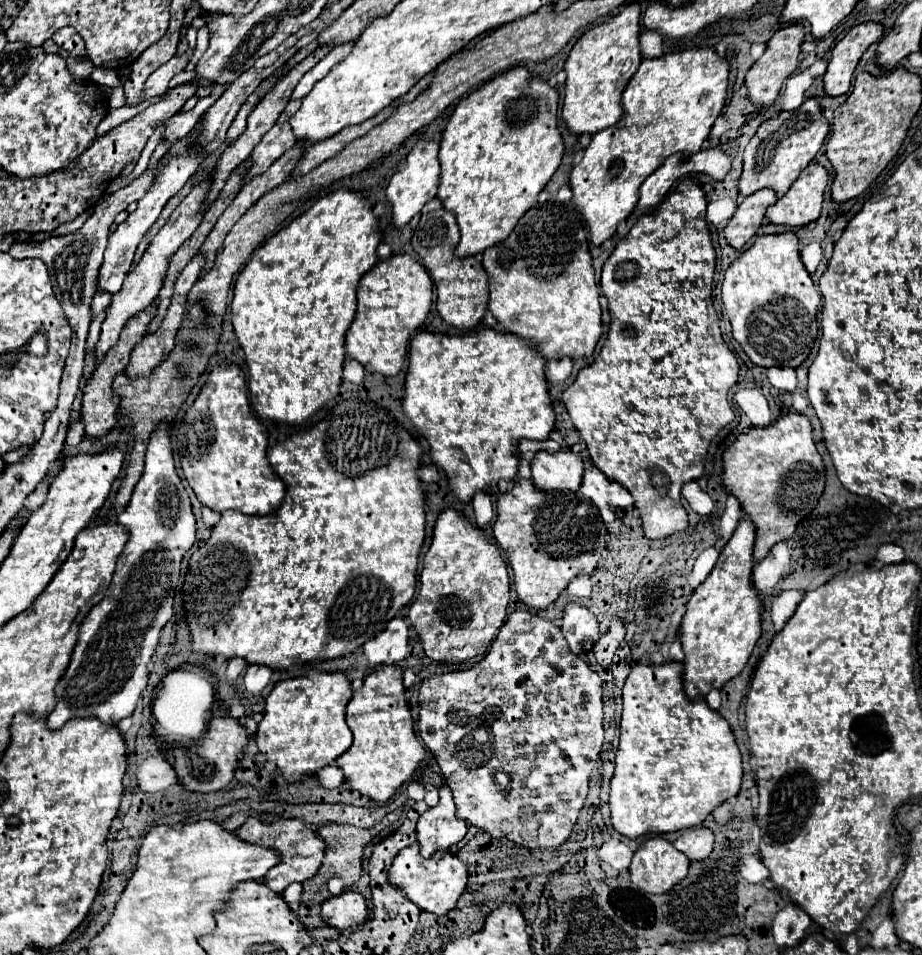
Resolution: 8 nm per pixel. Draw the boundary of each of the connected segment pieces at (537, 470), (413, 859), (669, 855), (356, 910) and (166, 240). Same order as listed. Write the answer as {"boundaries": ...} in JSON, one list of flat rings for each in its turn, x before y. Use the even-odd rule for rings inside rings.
{"boundaries":[[[560,450,556,454,536,452,530,462,532,482,538,490,570,490,576,492,582,482,582,458,572,450]],[[414,842,412,846,406,846,396,858,390,868,390,882,400,886,404,894,414,900,414,904,420,906,420,910,434,912,434,914,446,914,452,910,460,898,460,894,466,888,468,882,468,868,466,864,448,850,438,850,434,856,424,858,420,854,420,844]],[[652,836,652,838,644,840,640,844,640,848,634,852,634,858,632,858,632,864,628,870,630,870,630,878,632,878,634,886,638,886,640,890,650,892,650,894,664,894,678,880,686,878,688,866,690,866,690,860,680,850,674,850,672,842,668,842,660,836]],[[342,892,322,904,322,918,338,930,352,930,368,920,370,908,360,892]],[[208,180,200,182,200,184,178,204,178,208,172,212,170,220,162,226,162,230,152,238,152,242,150,242,148,248,144,250,140,262,130,266,130,270,128,270,128,274,126,274,126,278,124,278,122,288,120,288,116,294,112,294,110,304,108,304,108,308,106,308,106,318,104,318,104,322,102,322,100,340,98,340,96,350,94,350,96,364,100,364,102,358,106,356,106,352,118,342,118,336,120,336,120,330,124,328,124,324,126,324,132,316,136,316,138,312,146,310,146,308,154,302,154,298,158,296,158,290,162,288,162,278,164,278,164,272,166,272,166,266,168,266,170,256,192,236,192,232,196,230,196,226,198,226,200,220,202,220,202,212,204,212,204,210,200,210,200,202,204,200,206,190,208,190]]]}

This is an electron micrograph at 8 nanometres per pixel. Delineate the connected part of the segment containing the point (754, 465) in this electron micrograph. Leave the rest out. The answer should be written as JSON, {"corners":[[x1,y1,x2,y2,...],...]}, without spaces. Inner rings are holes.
{"corners":[[788,410,766,428,752,426,750,432,740,434,724,452,722,482,728,492,740,500,744,514,748,514,756,526,756,562,760,562,776,542,794,534,800,512,812,510,824,492,824,462,816,450,812,432,808,416]]}

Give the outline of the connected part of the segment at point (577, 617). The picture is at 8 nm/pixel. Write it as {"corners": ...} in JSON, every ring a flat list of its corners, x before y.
{"corners":[[568,604,562,618,562,632,574,654,584,654,592,650,594,642,600,638,596,616,578,604]]}

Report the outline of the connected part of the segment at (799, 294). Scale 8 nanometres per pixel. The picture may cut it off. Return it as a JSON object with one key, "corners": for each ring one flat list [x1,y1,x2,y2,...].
{"corners":[[794,232,758,236,726,270,722,302,732,324,734,340,754,364,764,368,798,368,808,358,818,334,816,312,822,294,802,264,798,236]]}

